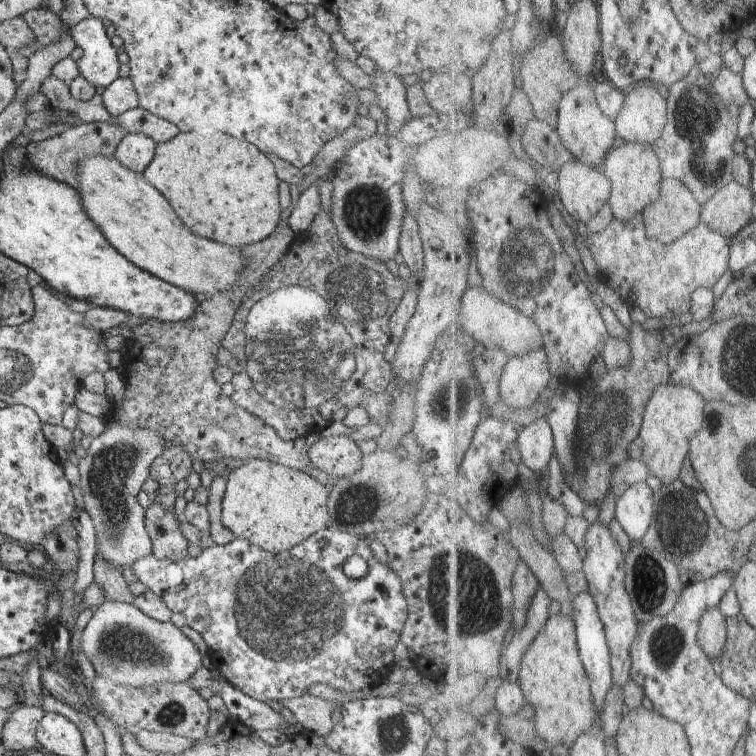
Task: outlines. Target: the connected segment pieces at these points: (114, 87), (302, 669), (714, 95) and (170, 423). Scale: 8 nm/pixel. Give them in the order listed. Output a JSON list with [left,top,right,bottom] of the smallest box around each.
[[102,78,139,117],[130,529,408,703],[654,64,740,205],[107,227,321,471]]

